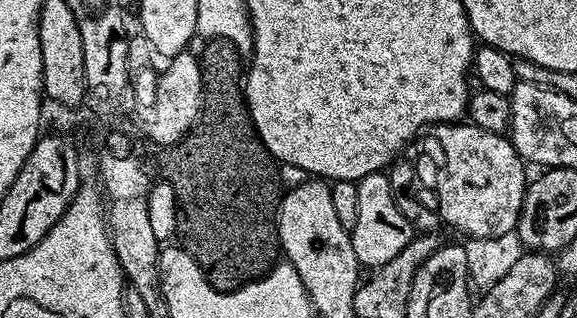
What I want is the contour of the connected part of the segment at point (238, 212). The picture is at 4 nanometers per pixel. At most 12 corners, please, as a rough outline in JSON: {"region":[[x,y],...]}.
{"region":[[228,40],[198,57],[203,109],[166,149],[153,230],[219,292],[281,256],[279,164]]}

